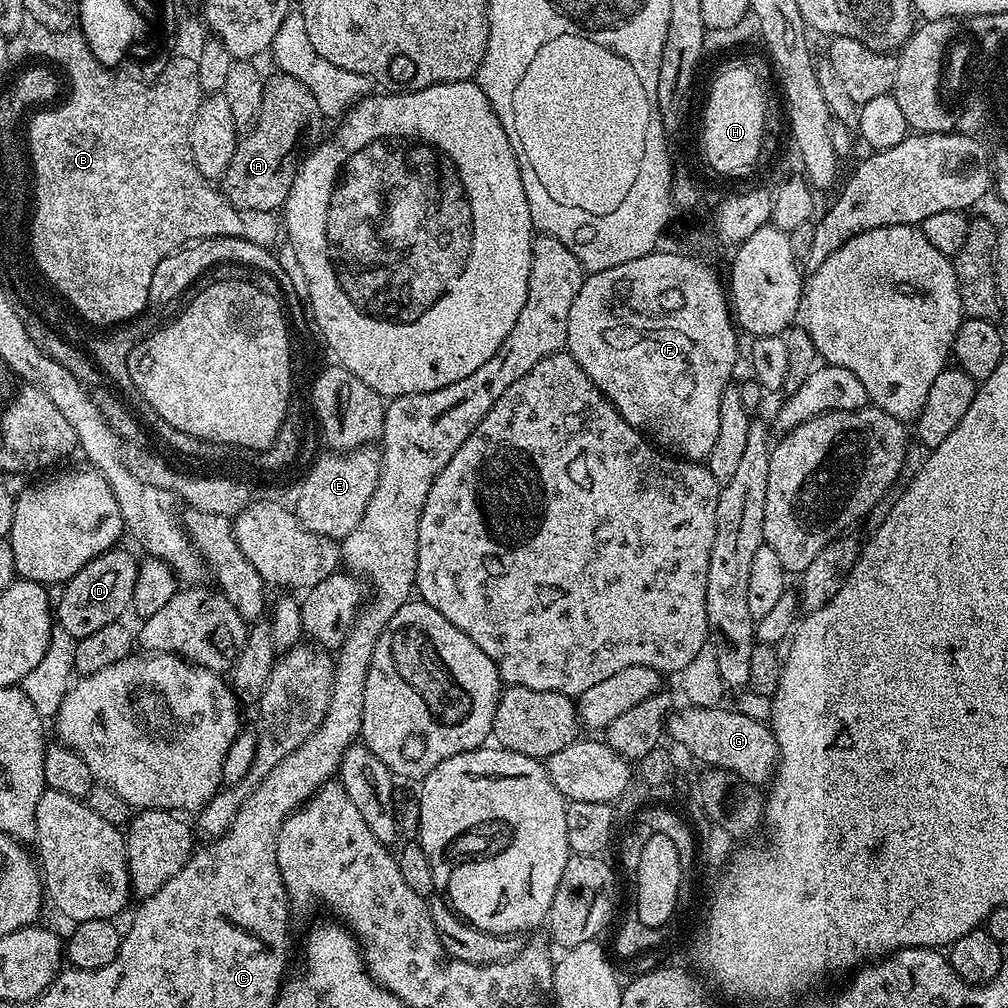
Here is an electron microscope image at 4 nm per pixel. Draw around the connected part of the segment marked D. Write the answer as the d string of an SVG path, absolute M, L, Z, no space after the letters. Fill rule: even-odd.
M120 546L114 547L109 550L109 552L104 552L98 558L94 558L88 565L86 565L86 567L84 567L82 570L78 570L78 574L76 576L73 576L71 580L67 581L67 583L63 585L62 591L64 591L64 593L61 594L60 600L58 596L58 603L54 608L54 616L58 621L58 627L72 635L76 641L81 640L82 638L86 638L86 634L94 634L94 630L99 630L102 626L110 626L111 624L117 623L117 621L123 617L120 615L122 615L124 611L126 613L129 611L132 602L132 595L134 594L134 582L136 581L138 560L137 557L132 557L130 553L123 552L122 548L123 547Z

